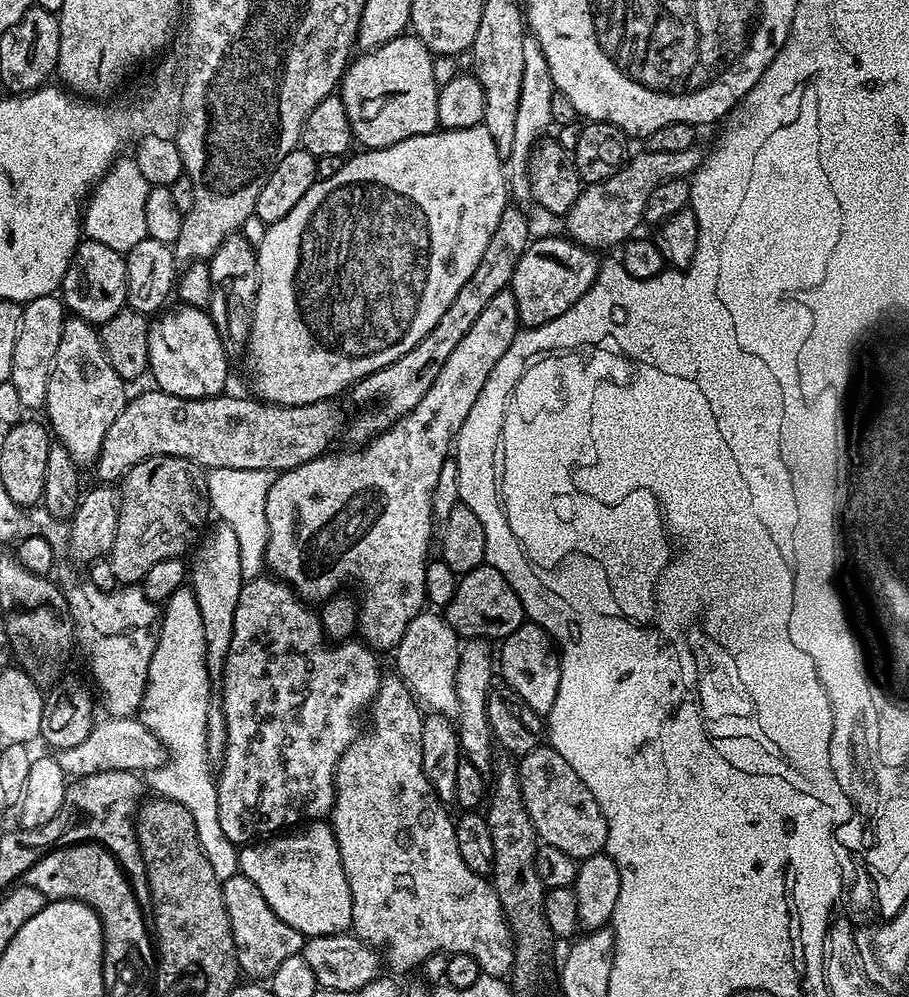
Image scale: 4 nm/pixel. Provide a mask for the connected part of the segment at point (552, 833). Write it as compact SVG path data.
M538 746L519 757L518 775L526 814L530 814L530 822L534 822L534 830L543 843L558 846L562 854L570 854L577 862L605 851L608 820L602 814L594 794L586 790L586 782L574 774L570 762L566 762L558 750Z

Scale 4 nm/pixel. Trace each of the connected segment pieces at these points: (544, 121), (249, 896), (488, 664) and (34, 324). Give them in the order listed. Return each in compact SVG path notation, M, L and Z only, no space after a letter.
M530 34L525 35L522 42L522 94L518 94L518 114L514 121L514 146L506 157L506 175L510 185L510 196L513 201L524 202L532 195L528 181L528 159L532 149L540 143L547 128L553 127L550 114L550 98L556 91L550 78L550 66L546 66L546 54L542 54L542 46Z
M237 874L223 881L222 887L236 957L240 963L240 971L245 977L270 978L283 960L303 953L306 937L294 930L294 926L286 926L286 922L282 922L282 918L278 918L278 914L270 910L270 902L262 898L262 890L258 890L258 886L250 882L250 878Z
M468 638L461 643L458 674L454 674L454 690L458 694L458 706L454 713L456 736L460 739L460 750L463 759L474 762L478 770L488 774L494 768L494 741L492 731L486 718L486 702L488 694L494 687L494 648L483 638Z
M53 294L34 298L23 305L24 313L20 323L18 342L12 355L12 374L10 381L18 390L19 401L24 410L44 408L46 390L52 373L52 363L58 354L58 342L62 342L62 330L66 319L64 301L59 295Z

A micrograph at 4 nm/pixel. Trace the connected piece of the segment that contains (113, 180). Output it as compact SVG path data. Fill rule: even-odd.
M117 159L107 174L96 183L82 212L83 235L121 254L127 254L134 246L138 246L138 242L148 239L146 194L150 187L146 178L142 178L142 170L138 170L135 159L124 159Z

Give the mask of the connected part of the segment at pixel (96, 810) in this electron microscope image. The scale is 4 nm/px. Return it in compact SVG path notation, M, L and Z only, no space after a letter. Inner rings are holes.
M106 770L75 777L66 790L64 808L66 816L68 812L68 825L65 826L59 843L61 845L85 842L101 844L119 862L138 902L143 909L148 910L152 907L150 886L136 837L136 812L145 796L146 784L138 772Z

